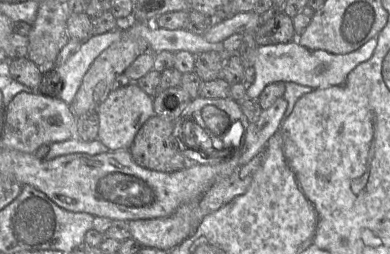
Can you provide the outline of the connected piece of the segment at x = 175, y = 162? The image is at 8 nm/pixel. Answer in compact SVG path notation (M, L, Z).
M153 115L136 133L129 152L141 167L160 172L182 170L190 163L181 154L175 137L174 123Z

